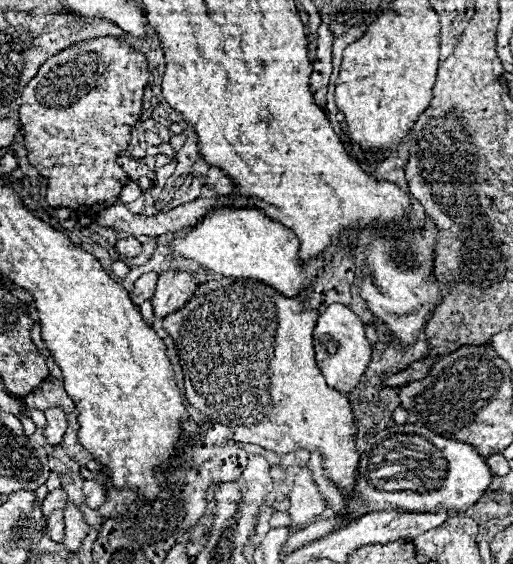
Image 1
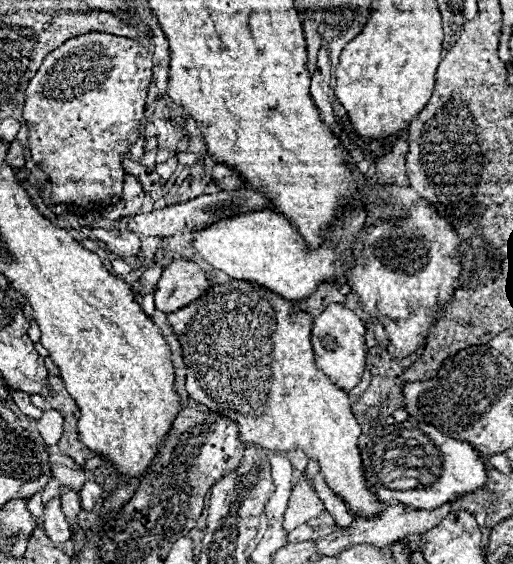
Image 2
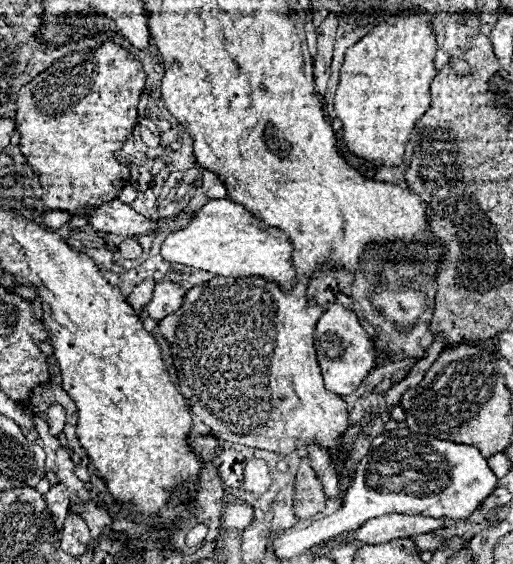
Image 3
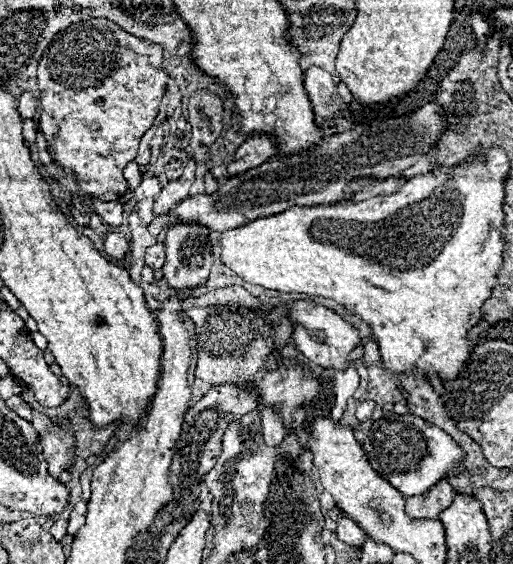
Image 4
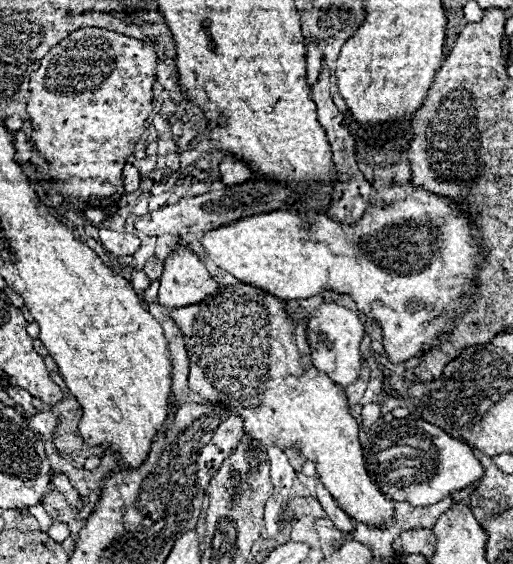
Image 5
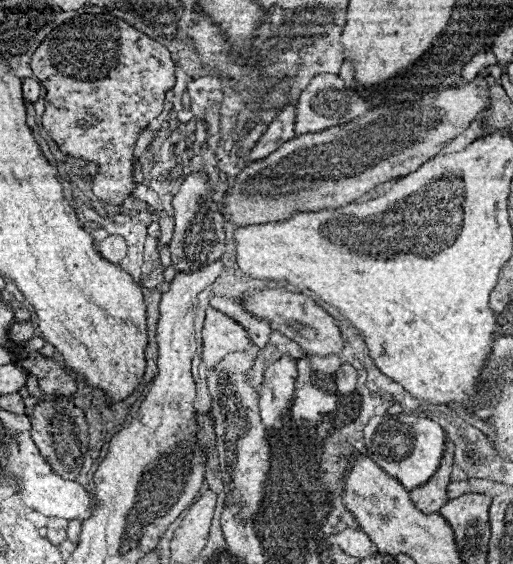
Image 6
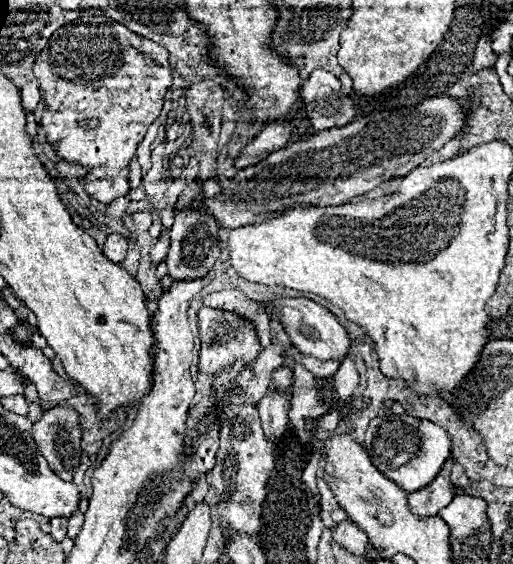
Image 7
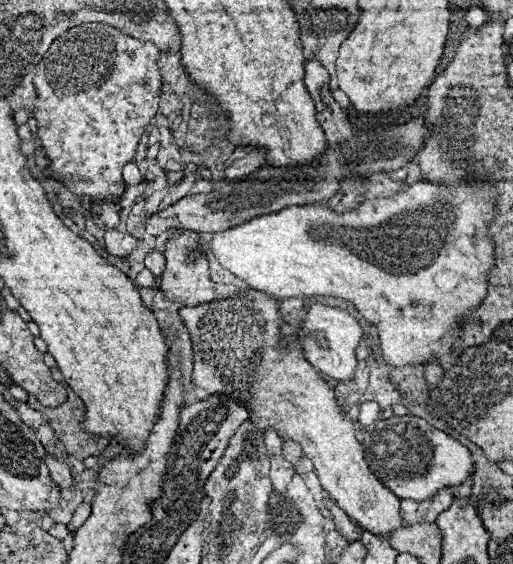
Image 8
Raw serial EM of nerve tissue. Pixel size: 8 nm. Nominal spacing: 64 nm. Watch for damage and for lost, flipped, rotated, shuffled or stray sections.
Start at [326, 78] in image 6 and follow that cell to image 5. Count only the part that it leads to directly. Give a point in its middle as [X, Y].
[314, 53]

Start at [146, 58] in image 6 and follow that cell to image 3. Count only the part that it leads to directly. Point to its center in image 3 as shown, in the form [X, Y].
[77, 115]

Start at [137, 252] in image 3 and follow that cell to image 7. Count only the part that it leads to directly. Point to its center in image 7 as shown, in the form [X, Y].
[115, 248]

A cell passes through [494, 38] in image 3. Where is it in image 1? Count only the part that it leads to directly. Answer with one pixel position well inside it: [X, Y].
[512, 12]

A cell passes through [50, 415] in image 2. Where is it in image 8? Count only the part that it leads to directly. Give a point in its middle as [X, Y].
[34, 419]

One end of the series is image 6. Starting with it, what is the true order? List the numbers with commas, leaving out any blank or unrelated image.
6, 7, 4, 8, 5, 2, 1, 3

